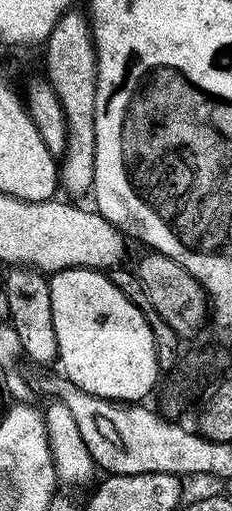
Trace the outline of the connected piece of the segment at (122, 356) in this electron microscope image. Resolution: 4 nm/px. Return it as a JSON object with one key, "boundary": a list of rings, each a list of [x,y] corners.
{"boundary":[[[96,269],[60,270],[49,278],[52,295],[52,319],[56,327],[58,361],[64,377],[76,387],[90,392],[92,396],[115,402],[141,402],[154,389],[160,370],[156,359],[156,347],[152,331],[140,315],[140,311],[110,282],[105,272]]]}

